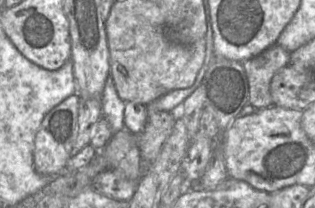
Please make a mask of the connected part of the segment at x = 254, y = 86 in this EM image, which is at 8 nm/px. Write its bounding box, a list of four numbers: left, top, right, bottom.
[242,45,290,109]

